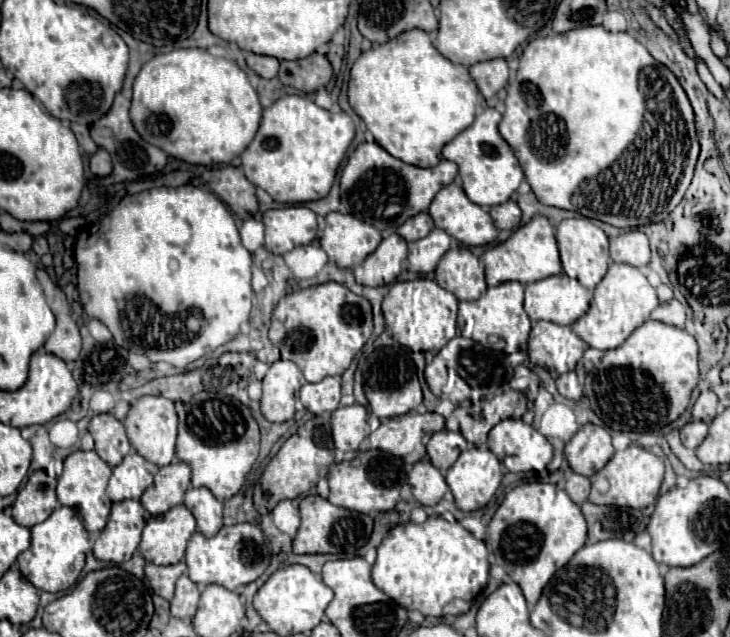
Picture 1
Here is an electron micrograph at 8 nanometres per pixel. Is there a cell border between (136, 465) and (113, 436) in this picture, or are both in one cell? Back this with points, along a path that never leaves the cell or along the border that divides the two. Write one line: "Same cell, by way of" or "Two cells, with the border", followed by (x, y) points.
Two cells, with the border (113, 469), (116, 466), (118, 466), (118, 464), (122, 463), (122, 460), (131, 452), (132, 449)

